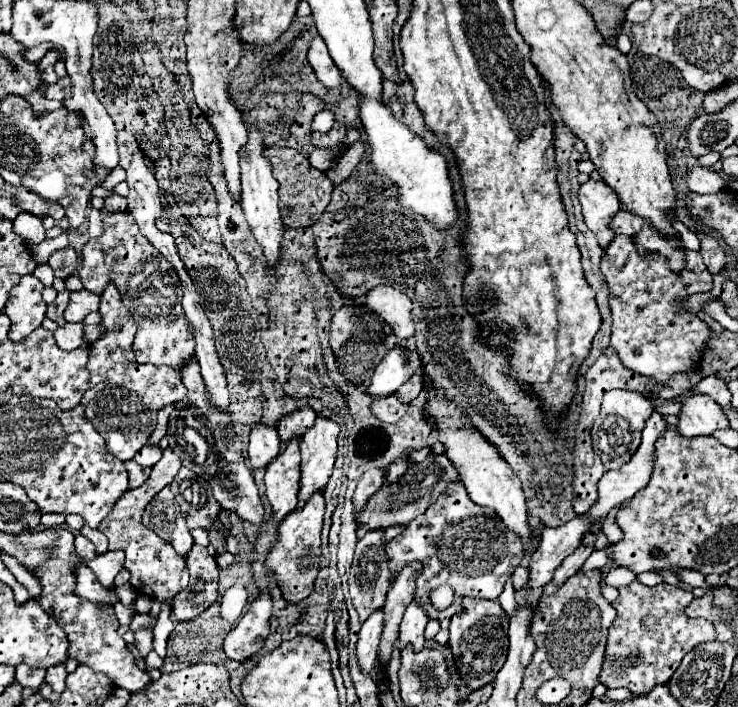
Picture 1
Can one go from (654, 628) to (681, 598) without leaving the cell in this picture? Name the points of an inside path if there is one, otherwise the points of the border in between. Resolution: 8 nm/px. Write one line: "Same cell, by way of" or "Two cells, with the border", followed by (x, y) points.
Same cell, by way of (658, 628), (667, 618), (672, 600)

